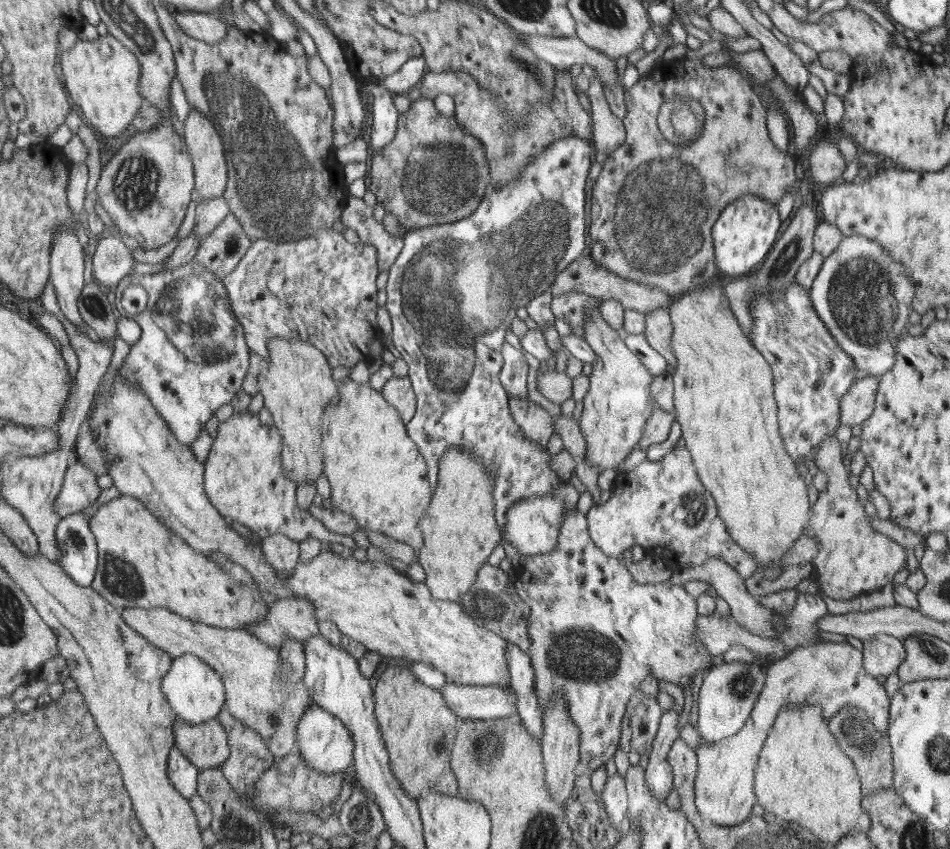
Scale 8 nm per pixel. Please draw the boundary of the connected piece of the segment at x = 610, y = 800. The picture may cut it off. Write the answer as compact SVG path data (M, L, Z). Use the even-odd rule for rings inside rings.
M616 773L607 778L606 784L600 794L606 806L606 814L610 824L616 828L624 820L628 812L627 788L624 776Z

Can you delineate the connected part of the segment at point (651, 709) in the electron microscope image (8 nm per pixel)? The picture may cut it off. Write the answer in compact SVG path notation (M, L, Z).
M642 689L632 695L626 705L620 735L620 748L624 752L636 750L640 755L652 750L653 740L659 730L662 708L656 698L650 698Z

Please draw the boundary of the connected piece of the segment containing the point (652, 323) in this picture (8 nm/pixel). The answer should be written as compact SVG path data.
M656 308L652 312L644 313L644 321L646 341L668 361L668 368L673 373L678 366L678 357L671 345L674 322L671 320L670 312L667 309Z

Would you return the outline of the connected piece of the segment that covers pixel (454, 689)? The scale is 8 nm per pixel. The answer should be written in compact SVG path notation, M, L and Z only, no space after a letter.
M444 683L440 690L451 709L465 719L506 718L519 710L518 698L504 695L494 686Z

